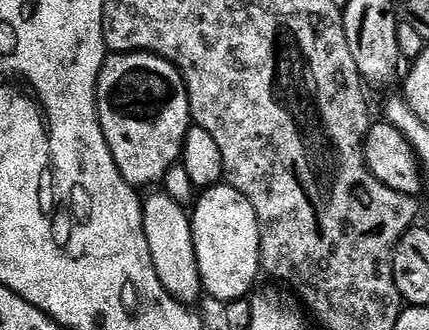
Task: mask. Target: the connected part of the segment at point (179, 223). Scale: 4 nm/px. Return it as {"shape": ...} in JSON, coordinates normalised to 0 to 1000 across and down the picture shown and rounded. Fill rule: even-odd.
{"shape":[[[361,585],[352,600],[340,600],[333,609],[333,697],[347,736],[357,809],[366,821],[366,845],[375,845],[385,882],[394,882],[394,894],[403,894],[403,906],[413,906],[424,924],[438,930],[452,927],[452,912],[464,897],[471,903],[478,879],[473,848],[464,830],[464,800],[459,797],[459,773],[455,770],[455,727],[450,724],[438,636],[427,636],[394,588]]]}

